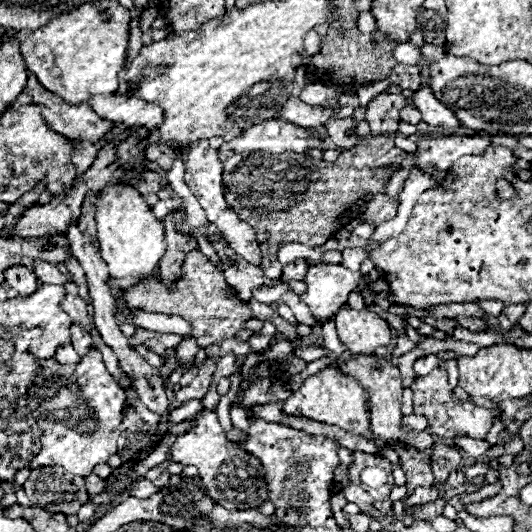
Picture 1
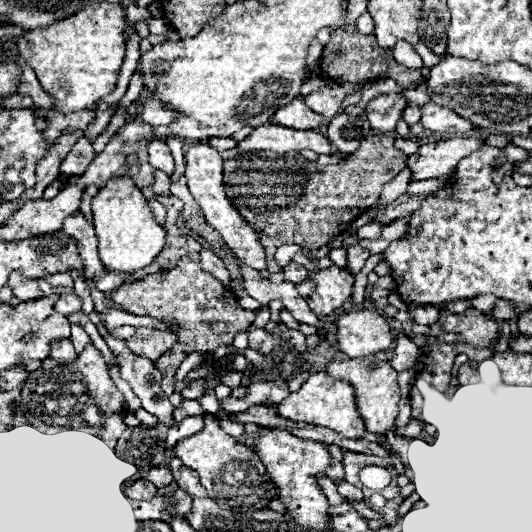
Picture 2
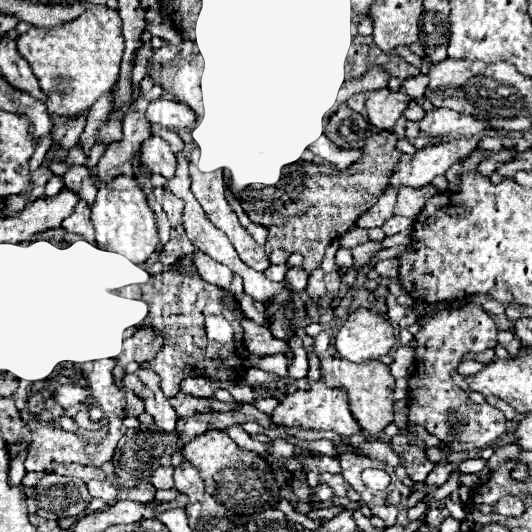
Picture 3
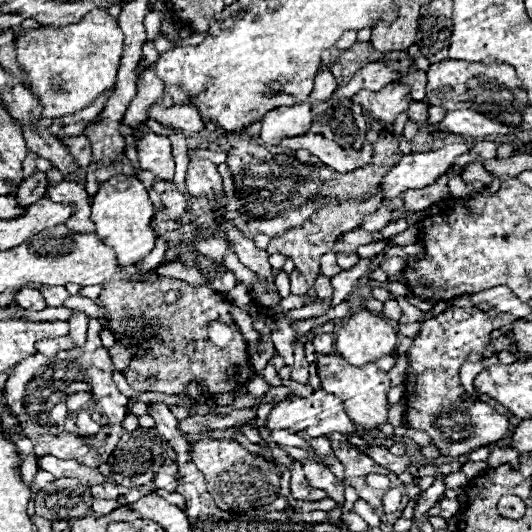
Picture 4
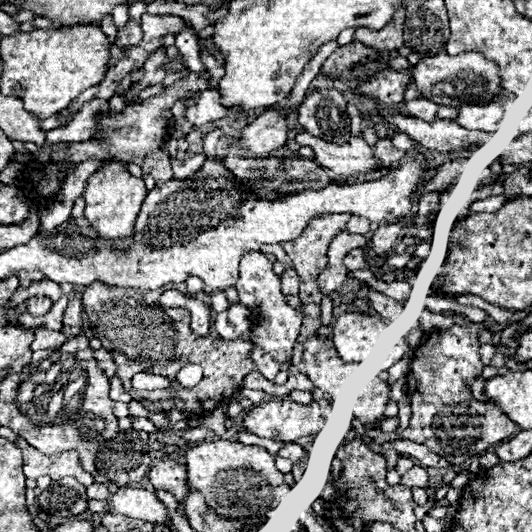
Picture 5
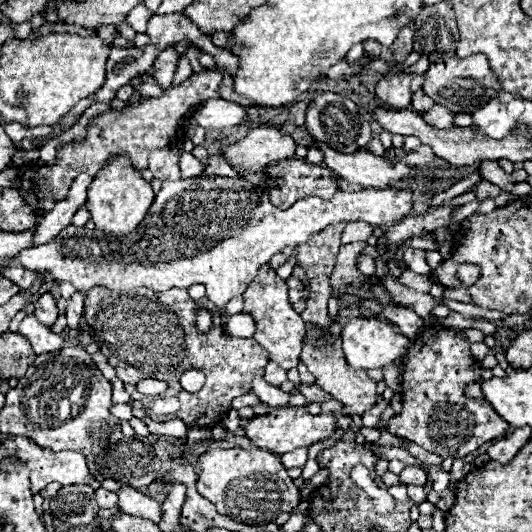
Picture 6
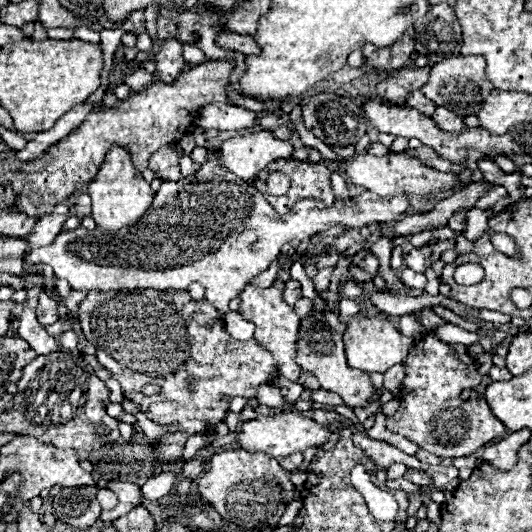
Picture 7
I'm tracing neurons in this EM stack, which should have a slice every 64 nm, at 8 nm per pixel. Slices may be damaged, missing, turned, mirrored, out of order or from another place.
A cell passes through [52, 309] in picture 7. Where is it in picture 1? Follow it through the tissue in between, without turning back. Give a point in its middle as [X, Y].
[21, 279]

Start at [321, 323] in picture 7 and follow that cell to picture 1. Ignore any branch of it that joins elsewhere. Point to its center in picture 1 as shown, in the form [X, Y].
[383, 382]

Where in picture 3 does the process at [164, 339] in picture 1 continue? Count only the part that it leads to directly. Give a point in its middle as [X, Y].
[145, 344]

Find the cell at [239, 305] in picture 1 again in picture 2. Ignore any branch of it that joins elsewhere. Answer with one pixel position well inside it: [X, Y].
[186, 297]

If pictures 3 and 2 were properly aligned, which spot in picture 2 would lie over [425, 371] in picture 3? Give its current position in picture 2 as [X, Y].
[425, 371]

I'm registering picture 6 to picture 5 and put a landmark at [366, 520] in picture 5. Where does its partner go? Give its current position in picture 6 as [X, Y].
[358, 515]

